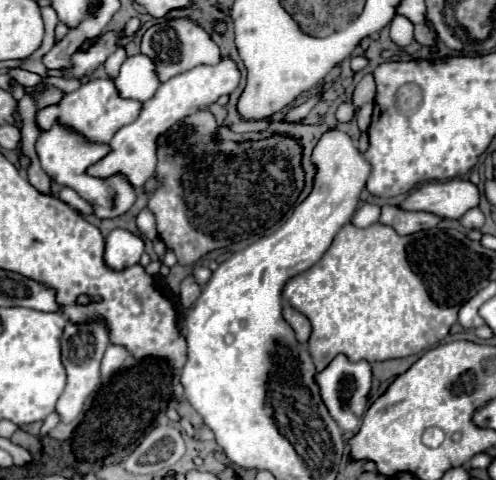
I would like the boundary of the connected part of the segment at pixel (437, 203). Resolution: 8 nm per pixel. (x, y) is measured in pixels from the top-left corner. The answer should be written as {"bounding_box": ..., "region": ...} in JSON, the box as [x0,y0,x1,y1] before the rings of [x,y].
{"bounding_box":[398,180,480,218],"region":[[[450,180],[414,188],[398,206],[406,212],[422,210],[446,218],[460,218],[470,208],[478,206],[478,200],[480,192],[470,180]]]}

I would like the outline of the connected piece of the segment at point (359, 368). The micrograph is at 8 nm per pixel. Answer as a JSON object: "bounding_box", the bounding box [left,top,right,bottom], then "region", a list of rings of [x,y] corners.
{"bounding_box":[316,356,372,434],"region":[[[336,356],[332,364],[316,376],[322,400],[330,412],[330,416],[336,420],[336,424],[342,428],[344,434],[354,434],[360,428],[360,420],[368,408],[368,390],[372,384],[372,370],[366,360],[350,362],[346,356]]]}

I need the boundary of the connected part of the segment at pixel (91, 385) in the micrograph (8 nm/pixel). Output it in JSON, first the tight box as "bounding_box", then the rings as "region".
{"bounding_box":[56,320,110,422],"region":[[[92,320],[84,324],[74,324],[74,322],[66,324],[64,336],[62,336],[62,362],[68,372],[68,384],[56,404],[56,412],[64,422],[72,422],[80,414],[86,396],[90,396],[94,388],[100,384],[100,362],[108,344],[110,344],[110,330],[104,320]]]}

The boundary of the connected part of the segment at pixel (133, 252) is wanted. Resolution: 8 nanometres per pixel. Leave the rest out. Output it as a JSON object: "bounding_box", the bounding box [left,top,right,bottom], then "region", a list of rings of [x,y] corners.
{"bounding_box":[104,228,144,270],"region":[[[116,228],[106,236],[106,246],[104,246],[104,264],[110,270],[124,270],[134,264],[138,264],[140,256],[144,252],[144,242],[140,236]]]}

